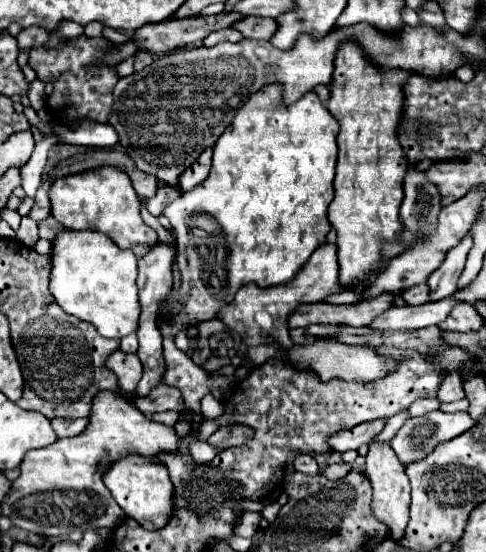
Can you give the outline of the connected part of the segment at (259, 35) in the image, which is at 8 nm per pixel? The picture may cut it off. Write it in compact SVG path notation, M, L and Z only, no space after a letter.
M246 17L246 19L238 21L238 23L234 23L232 27L238 29L248 39L270 41L272 35L276 33L278 21L276 19L270 19L270 17Z

